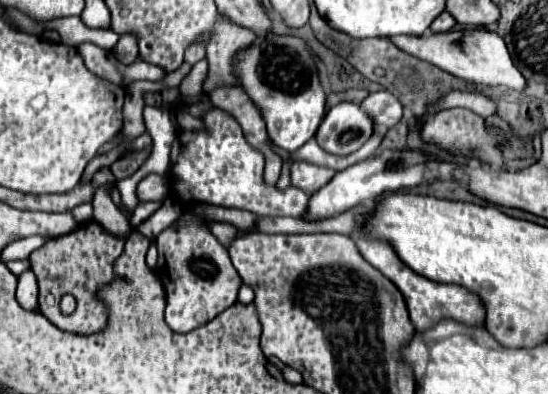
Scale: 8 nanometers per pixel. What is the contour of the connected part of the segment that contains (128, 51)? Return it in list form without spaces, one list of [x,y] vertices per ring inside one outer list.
[[[123,33],[117,41],[117,45],[113,47],[113,55],[117,57],[117,61],[131,65],[135,63],[135,59],[139,57],[139,49],[137,49],[137,35],[135,33]]]

